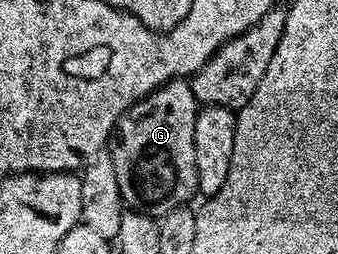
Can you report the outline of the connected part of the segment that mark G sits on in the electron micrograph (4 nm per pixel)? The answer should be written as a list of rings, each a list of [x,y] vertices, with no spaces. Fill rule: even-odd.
[[[171,80],[165,85],[153,90],[151,94],[145,95],[141,101],[134,103],[121,118],[118,119],[117,127],[112,135],[112,141],[108,146],[108,156],[112,160],[112,164],[116,168],[116,181],[120,184],[120,196],[123,203],[133,213],[146,214],[149,218],[155,220],[164,217],[176,208],[187,205],[191,200],[190,197],[195,197],[198,194],[198,177],[196,176],[196,116],[199,112],[198,101],[196,96],[192,96],[192,88],[189,81],[186,80]]]

